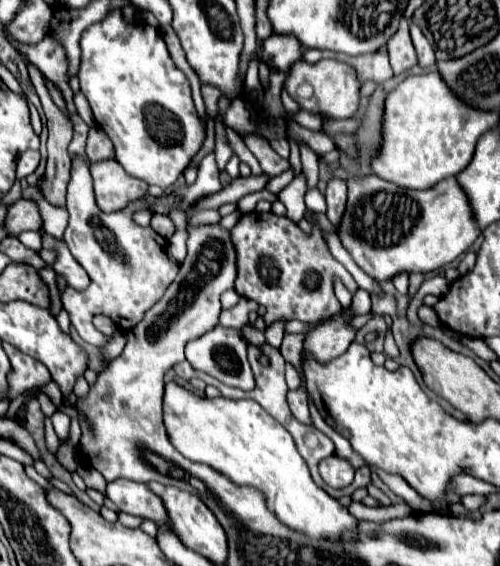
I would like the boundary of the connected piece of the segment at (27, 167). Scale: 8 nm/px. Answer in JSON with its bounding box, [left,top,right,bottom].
[16,150,40,178]

